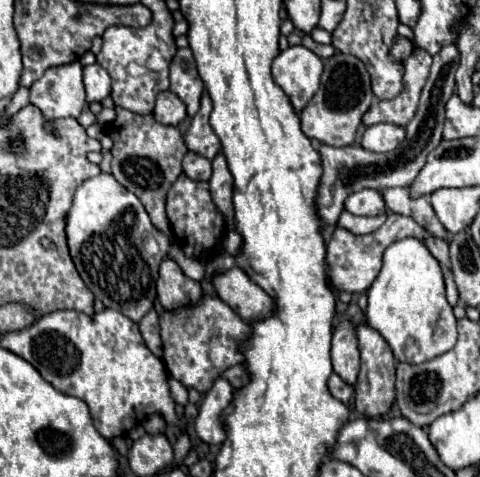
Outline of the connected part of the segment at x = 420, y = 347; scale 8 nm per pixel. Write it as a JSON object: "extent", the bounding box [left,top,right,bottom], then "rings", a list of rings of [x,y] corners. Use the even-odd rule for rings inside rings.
{"extent":[366,238,456,364],"rings":[[[404,238],[384,250],[382,270],[368,288],[366,322],[384,336],[400,362],[422,364],[456,344],[456,318],[446,302],[442,270],[424,240]]]}

